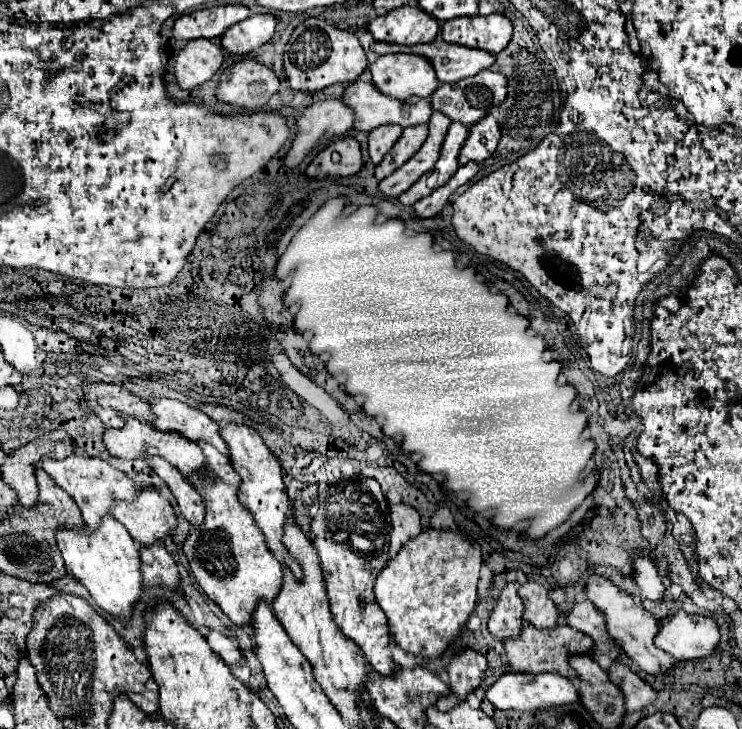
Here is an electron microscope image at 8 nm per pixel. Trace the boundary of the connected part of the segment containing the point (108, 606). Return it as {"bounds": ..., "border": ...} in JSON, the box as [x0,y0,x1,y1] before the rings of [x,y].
{"bounds":[55,515,143,621],"border":[[[105,515],[97,529],[91,529],[87,525],[83,527],[63,525],[61,529],[57,529],[55,539],[65,559],[65,567],[89,589],[95,603],[105,613],[111,613],[127,621],[135,601],[139,599],[143,583],[143,577],[139,573],[139,547],[131,539],[127,529],[111,515]]]}

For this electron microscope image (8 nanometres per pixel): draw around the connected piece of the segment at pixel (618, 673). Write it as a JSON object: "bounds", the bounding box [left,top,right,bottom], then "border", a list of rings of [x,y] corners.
{"bounds":[607,659,655,711],"border":[[[619,659],[609,667],[607,675],[623,691],[627,711],[641,709],[655,699],[655,691],[637,673],[633,673],[627,665],[623,665]]]}

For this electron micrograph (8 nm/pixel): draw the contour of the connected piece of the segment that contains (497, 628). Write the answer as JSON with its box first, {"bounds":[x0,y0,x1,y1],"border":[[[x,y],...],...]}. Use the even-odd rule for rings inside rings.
{"bounds":[487,581,523,641],"border":[[[509,581],[495,599],[495,607],[487,623],[489,633],[501,641],[519,635],[519,629],[523,625],[521,615],[523,615],[523,603],[521,597],[517,597],[517,583]]]}

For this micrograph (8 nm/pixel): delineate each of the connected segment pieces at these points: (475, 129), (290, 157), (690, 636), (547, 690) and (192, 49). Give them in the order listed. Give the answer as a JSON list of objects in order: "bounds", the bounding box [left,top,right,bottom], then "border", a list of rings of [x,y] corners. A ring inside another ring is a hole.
[{"bounds":[459,115,499,165],"border":[[[493,115],[483,117],[483,121],[469,129],[469,137],[459,153],[459,163],[465,165],[467,161],[485,161],[495,151],[499,137],[499,125]]]},{"bounds":[285,99,355,167],"border":[[[323,99],[305,109],[305,113],[297,119],[297,137],[293,139],[293,147],[285,157],[287,167],[297,167],[303,157],[317,147],[317,141],[327,141],[331,137],[343,135],[353,127],[355,111],[345,105],[343,99]]]},{"bounds":[655,609,719,661],"border":[[[683,609],[659,619],[655,645],[679,661],[703,659],[719,643],[719,629],[711,617],[689,615]]]},{"bounds":[485,673,579,711],"border":[[[505,673],[501,675],[489,689],[485,691],[485,697],[489,703],[493,703],[497,709],[503,711],[535,711],[535,709],[547,709],[547,707],[557,707],[557,705],[567,705],[579,701],[577,695],[577,685],[573,685],[567,677],[557,675],[557,673],[541,673],[541,675],[531,675],[531,673]]]},{"bounds":[175,39,225,89],"border":[[[191,39],[179,51],[175,61],[175,77],[183,89],[193,89],[209,81],[223,65],[225,51],[211,39]]]}]

